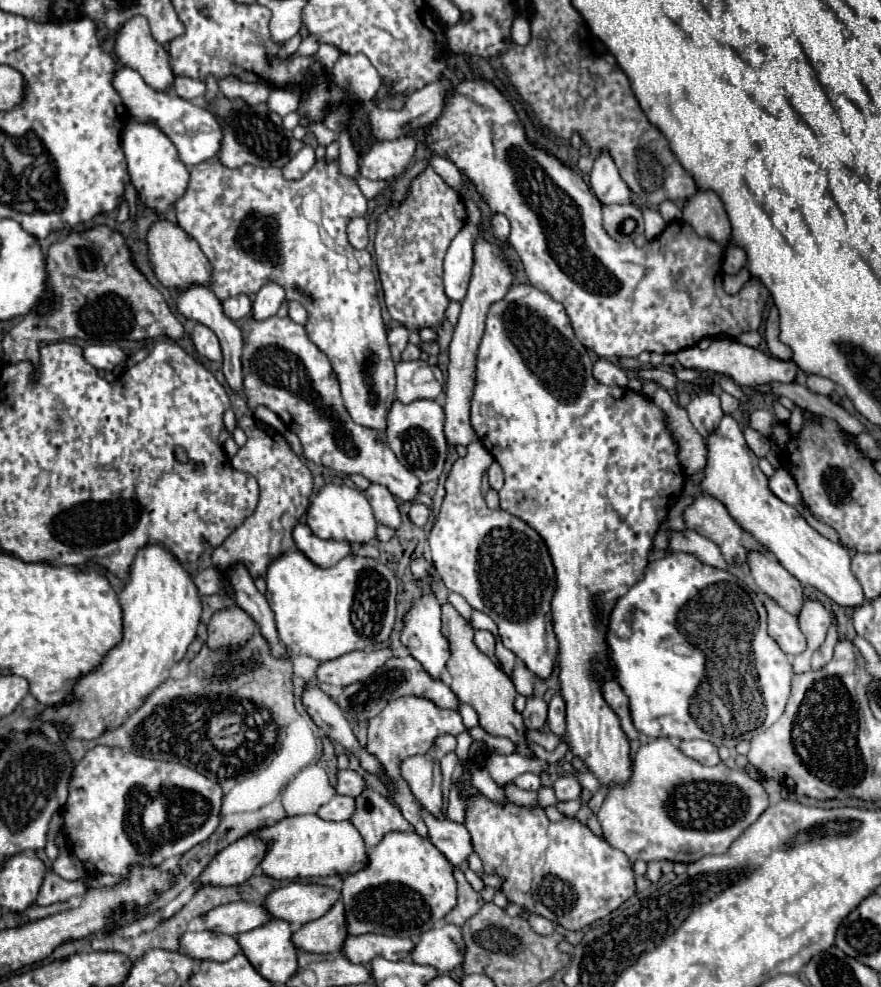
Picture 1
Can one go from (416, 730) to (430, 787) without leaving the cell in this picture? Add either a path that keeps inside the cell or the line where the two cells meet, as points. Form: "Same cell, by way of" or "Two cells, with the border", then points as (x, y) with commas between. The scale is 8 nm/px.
Two cells, with the border (423, 808), (414, 797), (406, 780), (401, 776), (402, 761), (414, 755), (427, 753), (440, 735), (452, 734), (456, 736)

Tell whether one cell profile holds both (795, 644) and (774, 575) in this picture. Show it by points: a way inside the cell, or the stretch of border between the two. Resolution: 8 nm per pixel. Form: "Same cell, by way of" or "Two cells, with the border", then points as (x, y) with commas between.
Two cells, with the border (764, 596), (774, 599), (780, 607), (783, 607), (790, 615), (797, 618)

